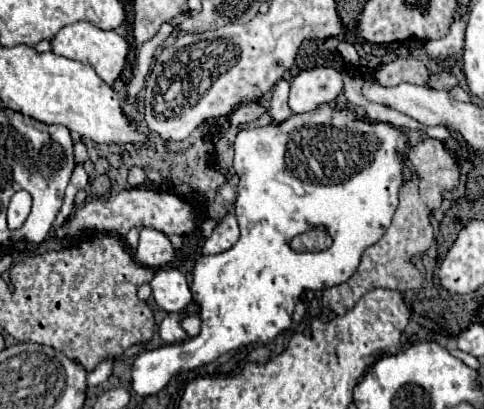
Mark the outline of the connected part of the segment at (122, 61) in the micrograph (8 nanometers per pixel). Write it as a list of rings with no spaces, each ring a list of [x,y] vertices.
[[[80,21],[74,25],[66,25],[58,31],[58,35],[52,39],[52,51],[56,55],[68,57],[68,59],[76,59],[82,61],[86,65],[92,65],[96,69],[96,73],[100,75],[100,79],[108,85],[112,85],[120,73],[126,67],[126,55],[128,55],[128,41],[124,37],[120,37],[116,31],[104,31],[94,27],[88,21]]]

